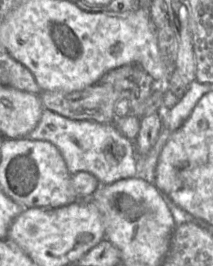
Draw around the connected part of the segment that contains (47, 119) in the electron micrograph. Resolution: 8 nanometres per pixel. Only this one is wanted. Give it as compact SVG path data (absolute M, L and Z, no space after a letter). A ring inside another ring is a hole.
M44 108L39 123L27 138L49 141L55 145L62 154L71 175L80 171L89 172L99 180L101 185L138 175L135 143L125 137L113 124L73 120ZM115 142L124 147L123 157L117 157L111 151Z

